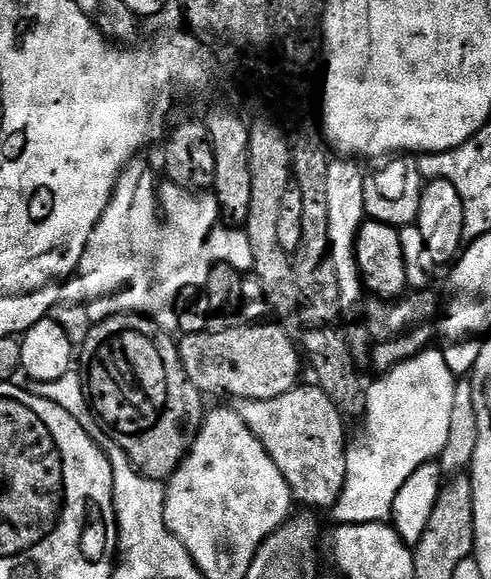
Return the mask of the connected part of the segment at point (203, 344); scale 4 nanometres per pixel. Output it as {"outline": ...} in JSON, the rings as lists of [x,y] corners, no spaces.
{"outline":[[[241,322],[238,328],[181,336],[179,351],[189,381],[202,394],[234,396],[237,402],[279,398],[279,394],[287,394],[298,387],[301,364],[303,368],[302,353],[294,337],[292,340],[279,325],[269,323]]]}

